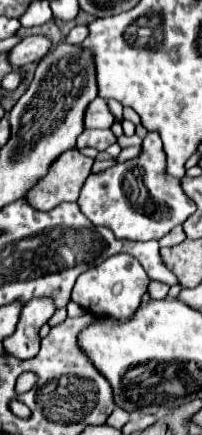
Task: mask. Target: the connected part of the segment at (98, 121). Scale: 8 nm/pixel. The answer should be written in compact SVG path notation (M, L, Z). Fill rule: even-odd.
M97 97L87 105L85 113L85 129L111 129L113 125L113 113L107 109L105 99Z

